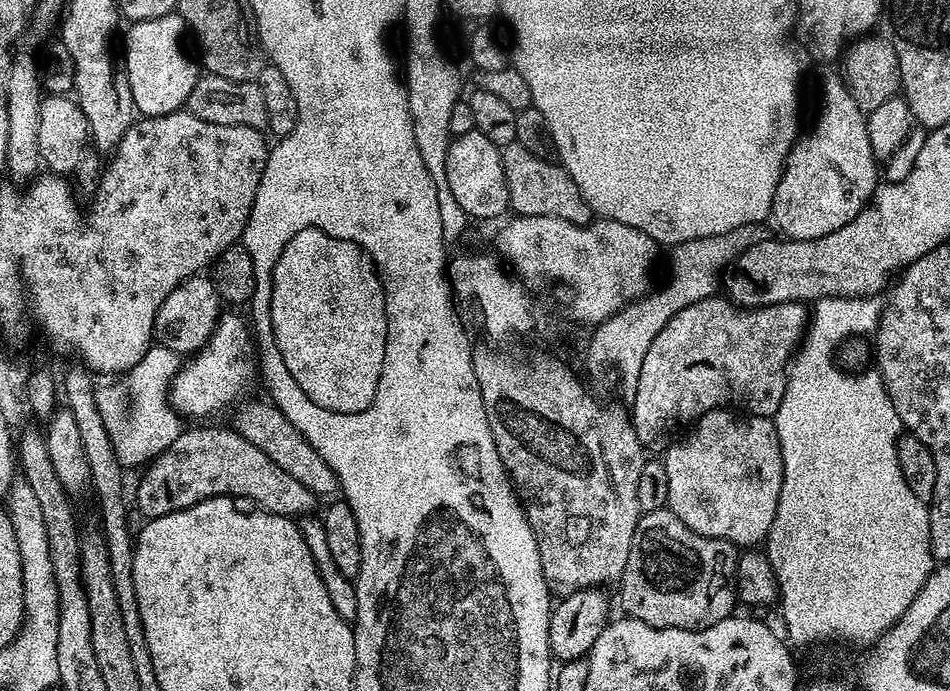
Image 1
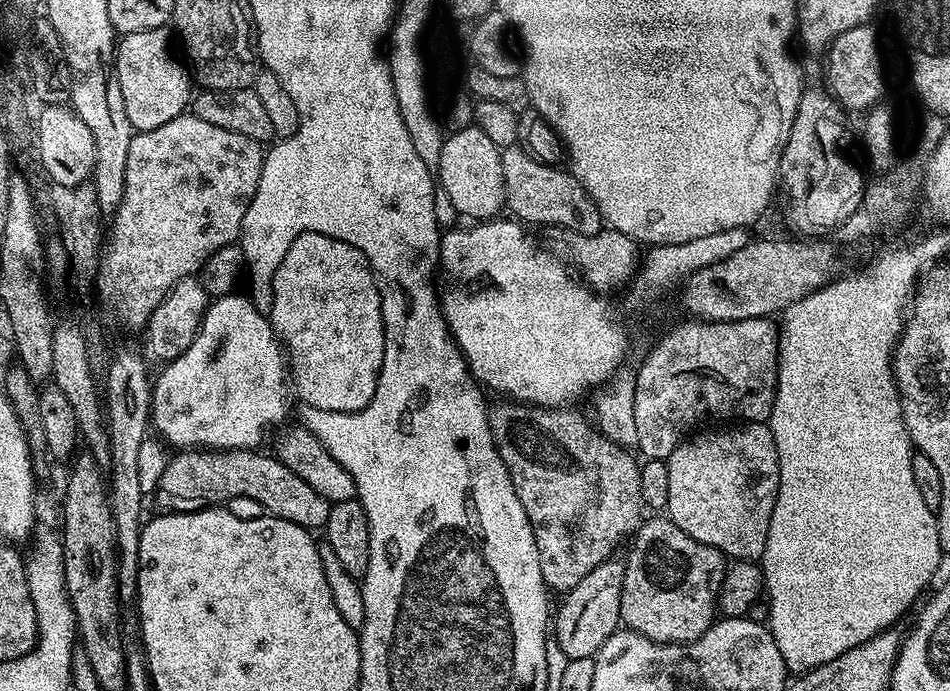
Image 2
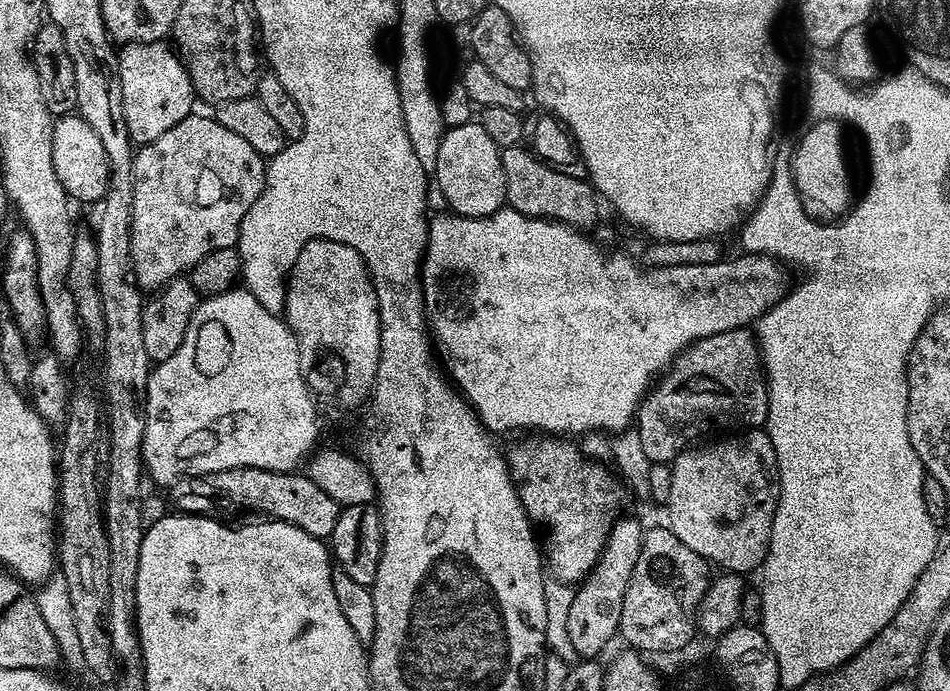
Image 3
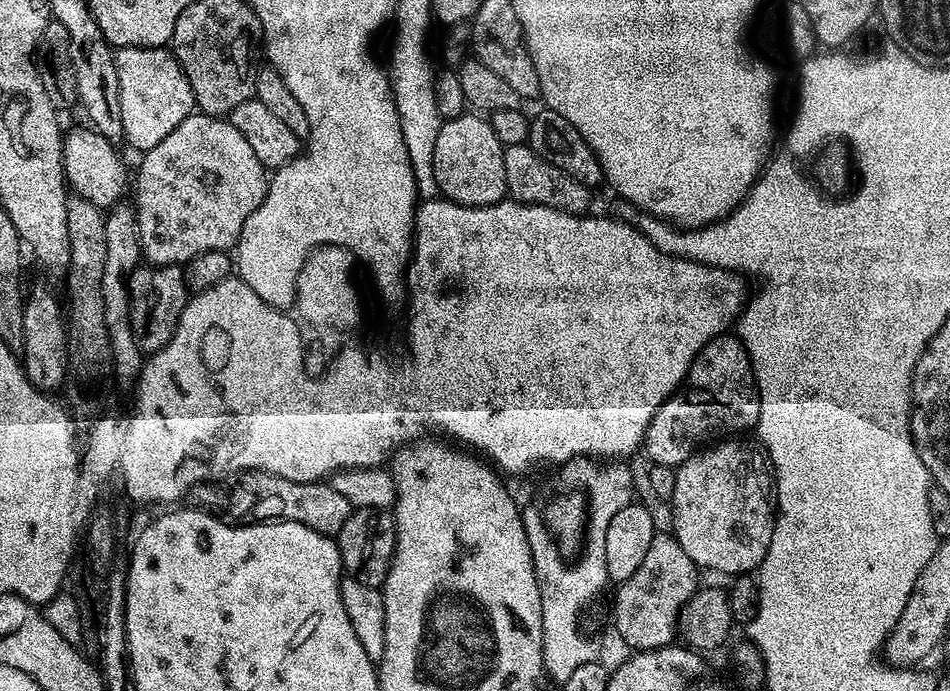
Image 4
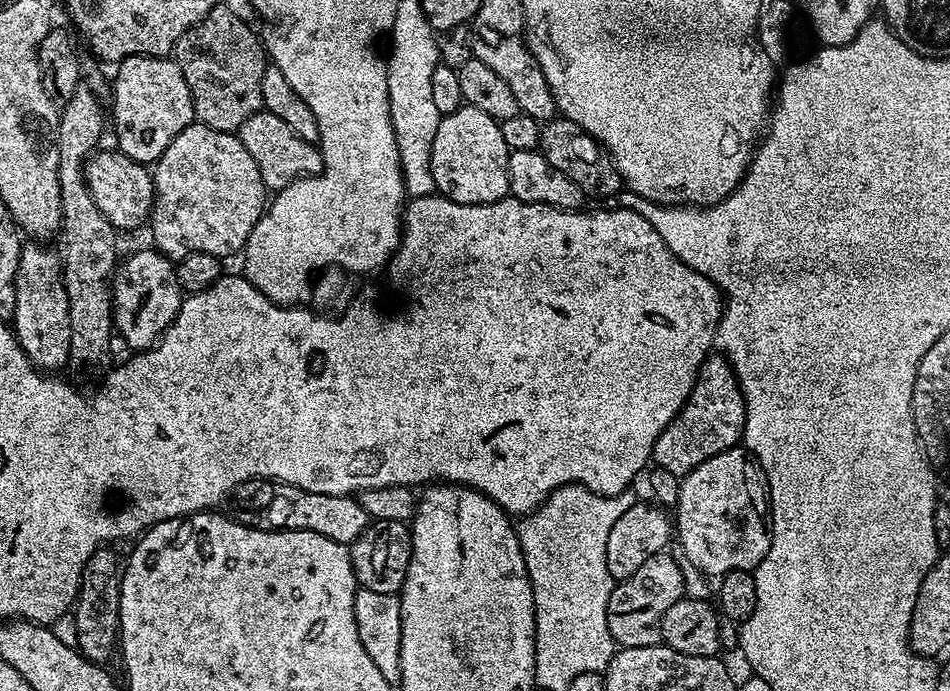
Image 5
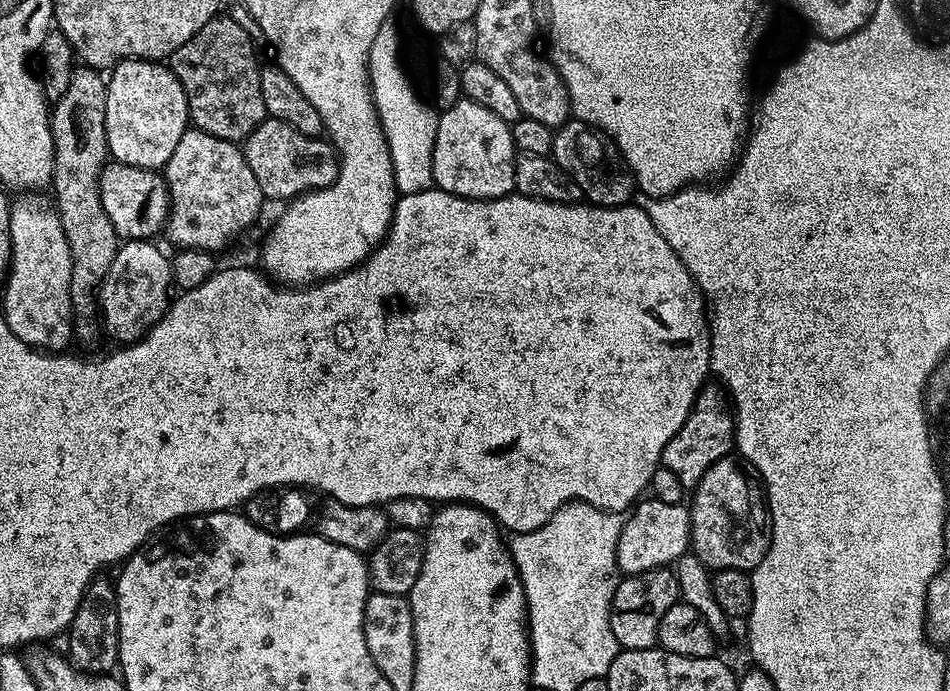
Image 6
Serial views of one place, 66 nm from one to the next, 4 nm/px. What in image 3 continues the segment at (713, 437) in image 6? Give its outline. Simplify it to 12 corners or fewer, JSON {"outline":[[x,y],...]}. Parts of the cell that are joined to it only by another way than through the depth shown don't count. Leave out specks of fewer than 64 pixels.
{"outline":[[756,337],[695,340],[640,401],[634,430],[667,464],[711,428],[760,430]]}

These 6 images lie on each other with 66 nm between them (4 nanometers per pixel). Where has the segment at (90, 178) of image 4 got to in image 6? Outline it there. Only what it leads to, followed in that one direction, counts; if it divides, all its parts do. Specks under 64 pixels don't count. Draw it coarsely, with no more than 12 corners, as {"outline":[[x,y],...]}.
{"outline":[[105,163],[100,197],[117,237],[152,240],[168,184],[151,168]]}

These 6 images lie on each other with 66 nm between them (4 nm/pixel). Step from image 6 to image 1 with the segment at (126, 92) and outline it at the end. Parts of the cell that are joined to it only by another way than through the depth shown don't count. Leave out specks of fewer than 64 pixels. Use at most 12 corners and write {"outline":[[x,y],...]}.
{"outline":[[175,11],[127,27],[122,63],[144,118],[181,111],[202,75]]}

